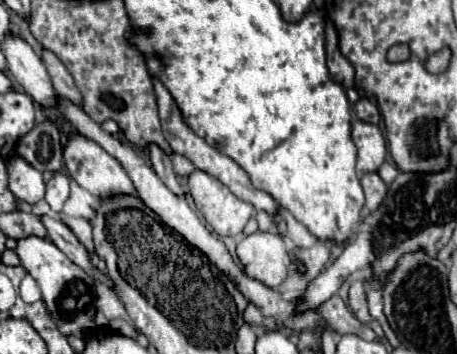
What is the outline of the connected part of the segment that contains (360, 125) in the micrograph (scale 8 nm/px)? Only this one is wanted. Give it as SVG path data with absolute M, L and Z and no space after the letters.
M353 119L351 139L357 147L357 173L361 175L367 171L377 171L387 155L387 147L385 147L381 129L377 125Z

